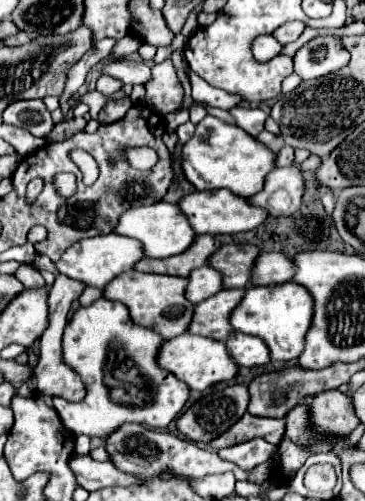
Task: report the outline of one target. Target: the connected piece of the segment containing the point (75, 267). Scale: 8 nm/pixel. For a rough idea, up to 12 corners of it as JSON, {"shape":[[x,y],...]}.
{"shape":[[108,233],[70,245],[58,273],[102,289],[132,269],[140,241]]}

